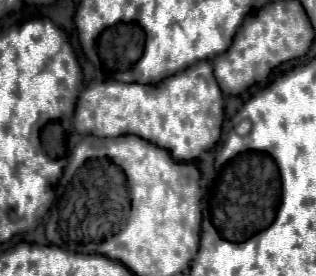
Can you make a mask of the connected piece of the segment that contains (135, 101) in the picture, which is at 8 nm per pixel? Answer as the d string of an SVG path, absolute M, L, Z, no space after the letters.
M206 60L156 86L94 82L80 94L74 112L74 128L84 136L118 138L134 134L168 150L176 162L192 162L204 150L212 148L220 138L222 120L224 98L212 76L212 64Z

